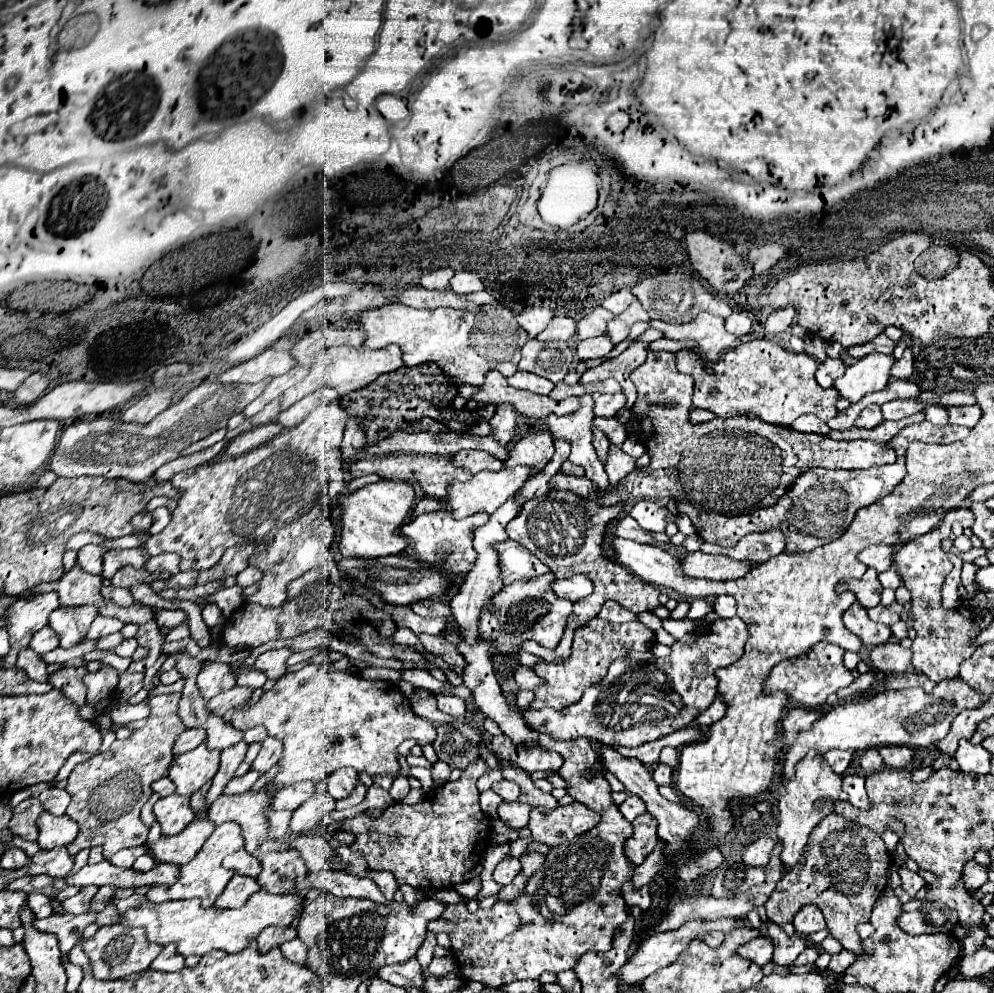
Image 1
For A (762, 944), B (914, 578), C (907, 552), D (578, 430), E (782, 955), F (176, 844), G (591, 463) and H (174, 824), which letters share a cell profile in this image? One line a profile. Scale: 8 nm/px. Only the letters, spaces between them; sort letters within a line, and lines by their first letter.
A
B C
D G
E
F
H

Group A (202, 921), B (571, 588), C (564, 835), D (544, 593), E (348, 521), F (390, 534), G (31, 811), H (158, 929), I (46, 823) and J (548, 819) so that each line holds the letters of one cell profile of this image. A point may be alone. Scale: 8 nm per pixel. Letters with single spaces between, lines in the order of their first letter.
A H
B
C J
D
E F
G
I

